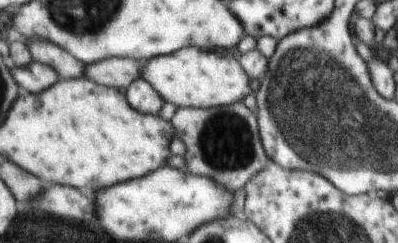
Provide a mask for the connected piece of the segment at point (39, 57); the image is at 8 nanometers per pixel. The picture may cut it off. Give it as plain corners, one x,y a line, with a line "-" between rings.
22,39
29,50
33,62
48,65
55,71
61,79
71,79
71,77
83,77
83,67
85,64
79,59
75,59
71,54
63,51
63,48
39,39

